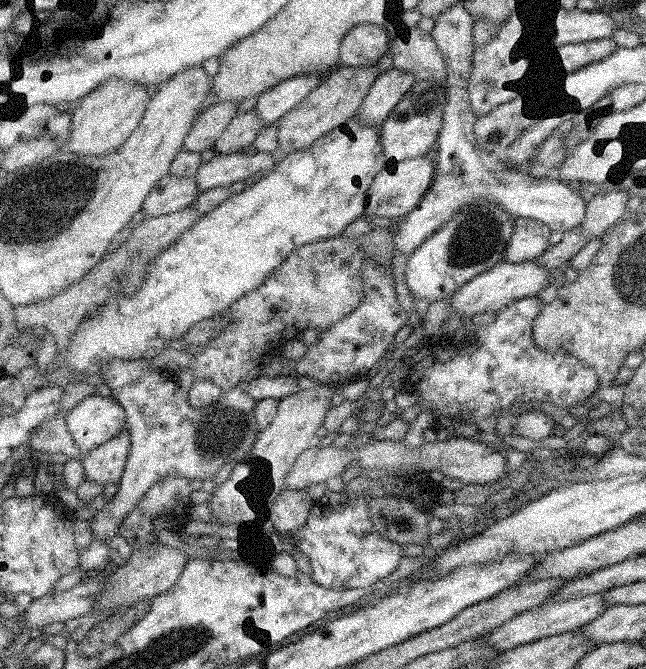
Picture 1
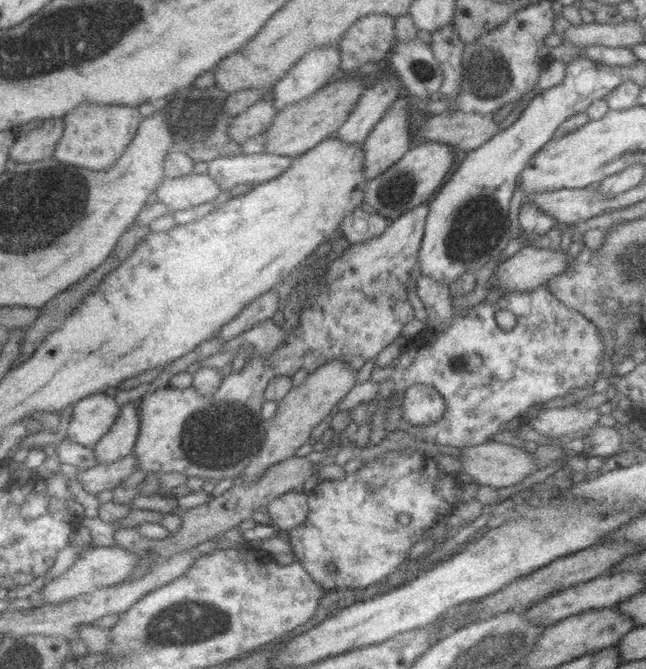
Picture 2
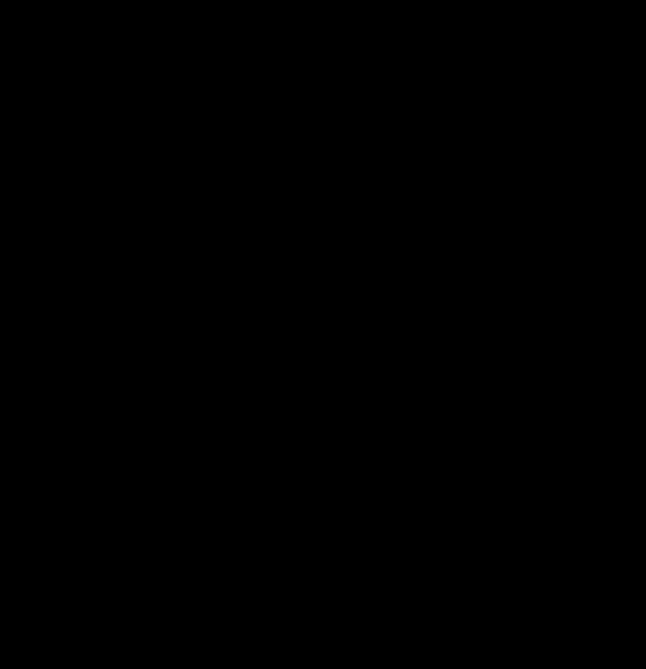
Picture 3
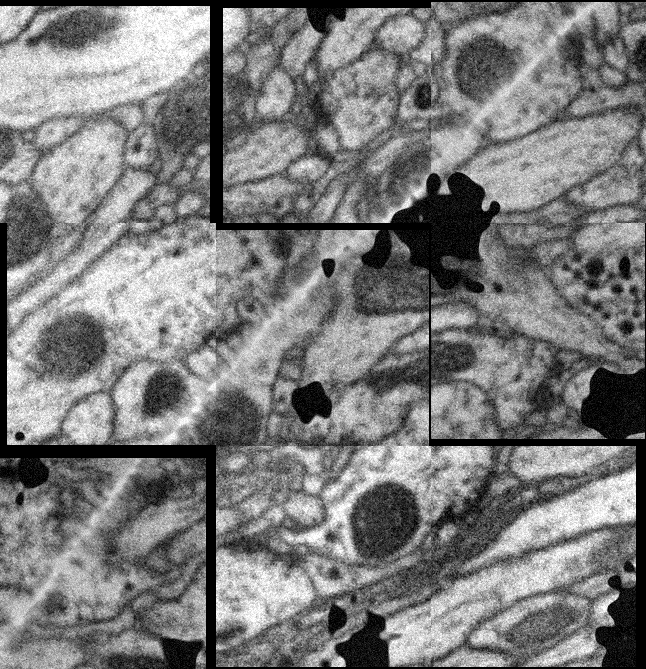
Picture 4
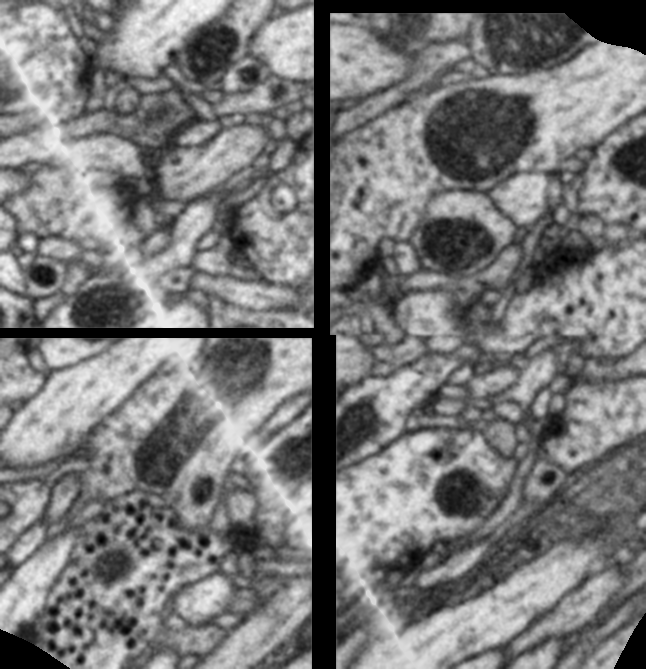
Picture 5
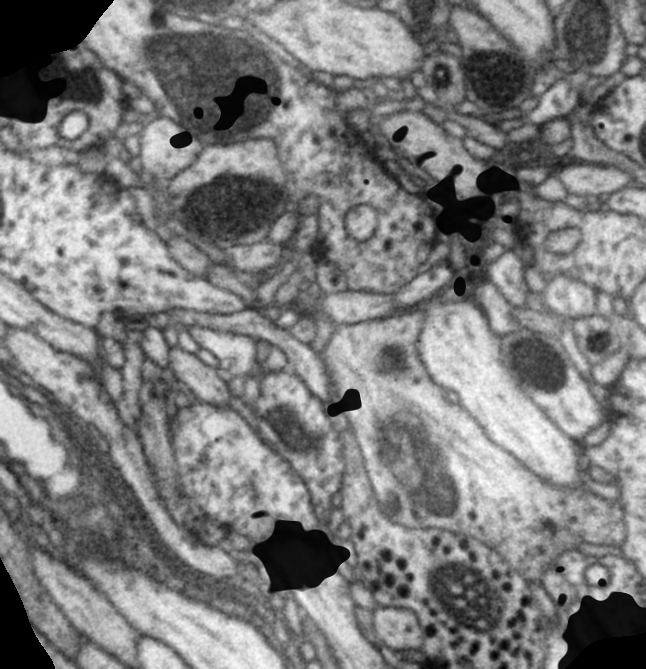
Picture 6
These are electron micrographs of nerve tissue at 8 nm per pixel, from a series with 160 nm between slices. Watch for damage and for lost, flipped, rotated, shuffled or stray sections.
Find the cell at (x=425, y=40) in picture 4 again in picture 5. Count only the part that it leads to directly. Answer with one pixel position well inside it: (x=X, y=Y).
(x=5, y=269)

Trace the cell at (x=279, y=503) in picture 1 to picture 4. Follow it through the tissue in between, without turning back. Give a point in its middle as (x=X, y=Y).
(x=306, y=510)

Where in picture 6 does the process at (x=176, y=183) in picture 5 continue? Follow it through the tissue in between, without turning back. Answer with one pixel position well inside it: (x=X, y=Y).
(x=445, y=159)

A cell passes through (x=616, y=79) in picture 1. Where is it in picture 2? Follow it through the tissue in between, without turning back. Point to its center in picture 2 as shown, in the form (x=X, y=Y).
(x=468, y=223)

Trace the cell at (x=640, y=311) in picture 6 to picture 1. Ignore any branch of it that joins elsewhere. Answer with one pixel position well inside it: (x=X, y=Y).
(x=364, y=44)

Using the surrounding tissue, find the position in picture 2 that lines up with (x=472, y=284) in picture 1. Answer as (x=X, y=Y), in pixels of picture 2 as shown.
(x=469, y=282)

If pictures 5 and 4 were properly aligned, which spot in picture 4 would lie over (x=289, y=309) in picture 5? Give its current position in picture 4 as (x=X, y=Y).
(x=317, y=296)

